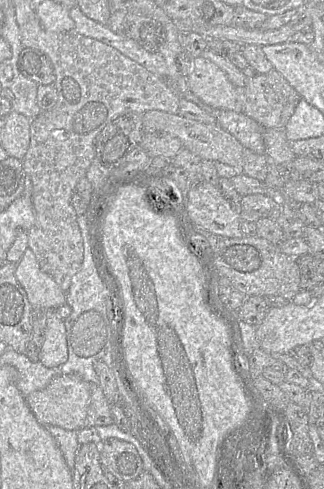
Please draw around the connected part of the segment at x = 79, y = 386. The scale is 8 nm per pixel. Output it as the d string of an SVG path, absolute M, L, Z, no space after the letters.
M58 373L44 389L25 397L37 421L46 427L59 426L66 430L78 431L86 426L90 404L90 383L76 375Z

